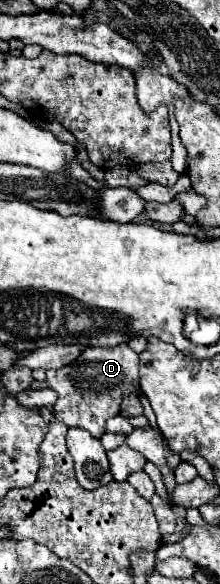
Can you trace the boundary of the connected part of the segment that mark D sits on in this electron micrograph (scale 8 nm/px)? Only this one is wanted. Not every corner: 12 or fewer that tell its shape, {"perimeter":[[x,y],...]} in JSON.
{"perimeter":[[129,345],[89,347],[47,371],[55,417],[105,433],[139,385]]}

